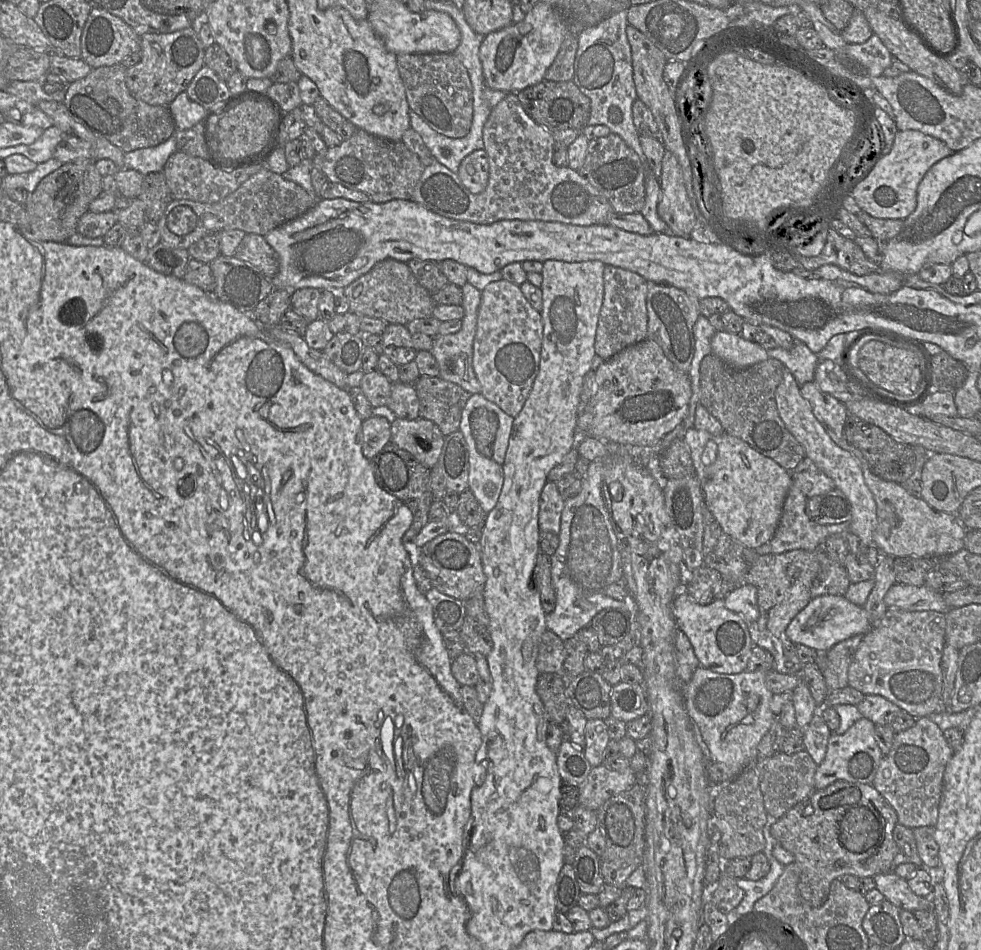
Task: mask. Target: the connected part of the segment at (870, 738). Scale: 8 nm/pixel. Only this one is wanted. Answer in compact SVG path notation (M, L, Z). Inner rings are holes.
M862 717L845 733L831 735L825 759L818 765L815 773L816 790L822 790L837 780L872 784L883 757L875 739L875 725L871 720Z

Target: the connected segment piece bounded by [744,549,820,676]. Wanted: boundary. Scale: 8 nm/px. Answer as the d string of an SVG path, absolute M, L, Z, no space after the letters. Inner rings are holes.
M795 549L795 550L787 551L787 552L780 553L780 554L774 554L771 552L766 555L758 555L757 558L751 564L748 572L745 575L744 584L752 584L757 588L757 601L758 601L758 607L759 607L759 612L760 612L759 618L756 621L752 622L751 624L748 624L751 639L752 639L753 643L755 644L755 646L760 646L760 647L766 649L767 651L769 651L773 655L773 658L774 658L773 668L778 672L785 673L785 674L796 674L796 675L802 676L802 669L804 667L804 664L801 662L801 660L798 656L798 653L797 653L797 649L796 649L796 645L801 645L801 644L794 644L791 640L789 640L785 631L786 631L786 628L788 627L788 625L791 623L792 619L811 600L811 587L812 587L814 579L816 578L816 576L819 572L819 569L820 569L820 564L819 564L818 558L817 558L817 550L816 551L806 551L806 550L802 550L802 549Z

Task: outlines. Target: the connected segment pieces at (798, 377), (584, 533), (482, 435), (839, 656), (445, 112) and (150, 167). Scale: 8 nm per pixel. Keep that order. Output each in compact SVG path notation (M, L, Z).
M794 340L794 346L791 349L777 346L766 351L770 358L777 359L785 366L800 387L814 381L818 357L803 342Z
M591 461L580 492L565 500L559 546L551 556L556 606L546 614L546 626L563 641L589 626L593 617L603 609L625 609L624 600L606 594L609 585L623 578L623 569L617 537L602 495L603 476L603 461Z
M477 406L470 414L470 429L478 452L492 459L495 442L493 442L494 426L498 425L493 411L485 406Z
M857 634L843 640L827 650L824 679L829 691L848 686L848 670L854 654L865 634Z
M452 53L396 54L409 108L435 132L449 138L463 138L471 129L473 95L469 74Z
M174 134L166 141L147 148L124 152L124 169L133 169L142 175L161 172L168 158L177 151Z

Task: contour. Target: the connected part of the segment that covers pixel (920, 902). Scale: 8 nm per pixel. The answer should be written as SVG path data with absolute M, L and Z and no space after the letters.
M892 871L877 874L873 877L876 888L885 899L902 910L911 912L933 909L931 898L916 895L908 886L907 880Z

